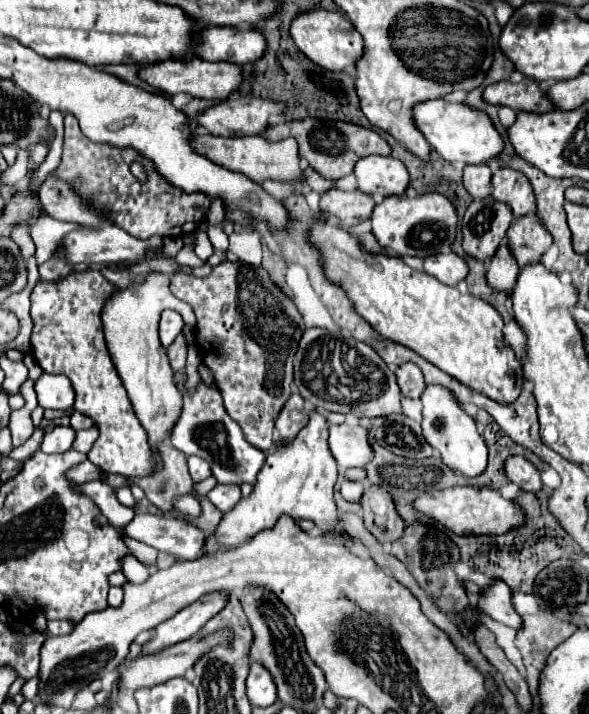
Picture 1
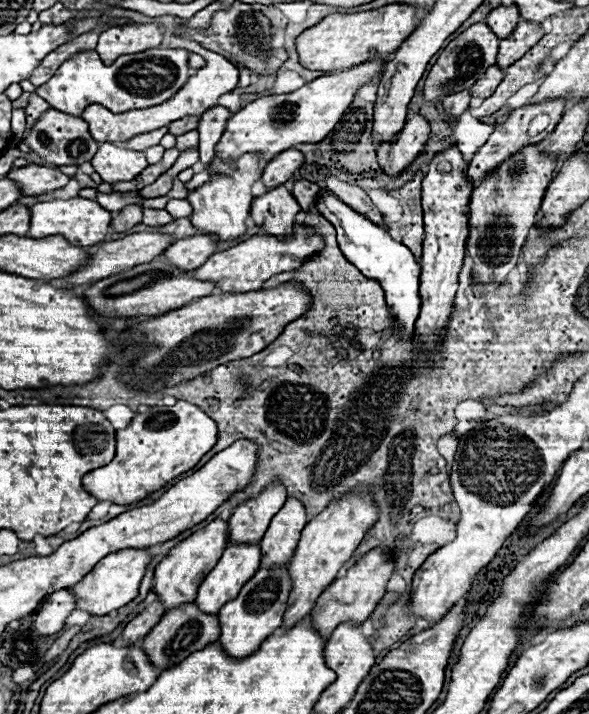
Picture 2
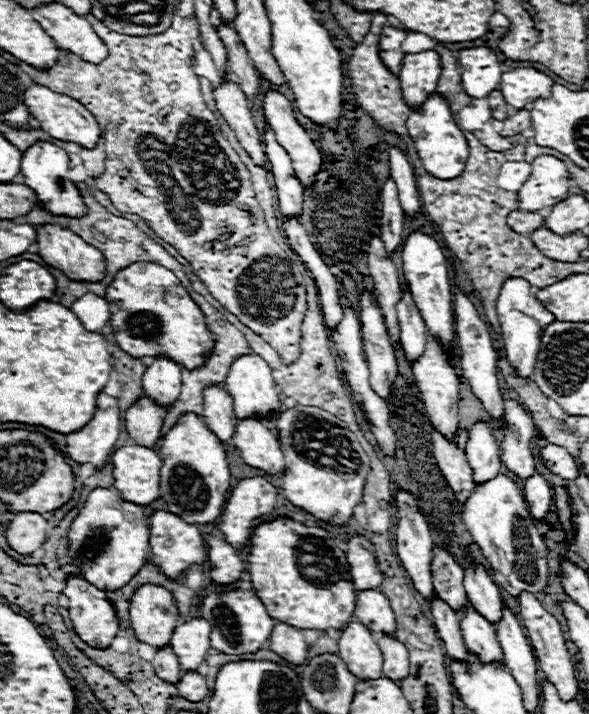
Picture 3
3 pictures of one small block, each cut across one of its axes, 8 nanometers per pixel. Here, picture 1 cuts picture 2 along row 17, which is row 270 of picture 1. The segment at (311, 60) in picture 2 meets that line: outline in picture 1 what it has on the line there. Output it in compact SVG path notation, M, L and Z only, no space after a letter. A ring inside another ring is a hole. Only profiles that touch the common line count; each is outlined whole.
M326 220L312 228L312 244L318 246L324 256L326 276L332 282L338 282L344 286L344 290L348 292L348 298L354 302L356 312L364 320L368 320L382 336L412 348L414 352L424 356L428 362L432 362L440 370L460 380L464 386L476 392L482 392L496 402L512 404L520 396L522 382L518 374L516 352L504 342L504 332L502 332L504 322L500 312L492 304L472 294L462 294L454 286L444 286L442 282L436 282L430 274L410 268L398 256L366 254L364 250L360 250L358 240L352 238L352 234L340 230L332 220Z

